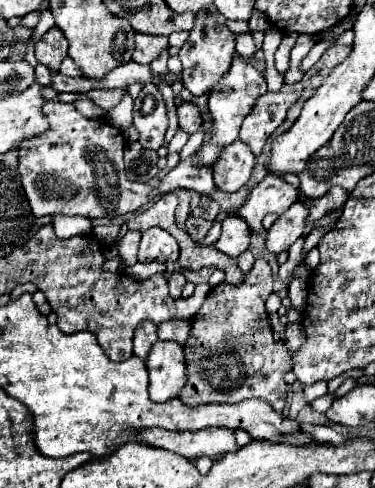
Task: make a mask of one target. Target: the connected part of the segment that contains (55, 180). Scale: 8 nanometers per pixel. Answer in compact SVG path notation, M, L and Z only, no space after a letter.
M44 104L50 130L20 144L20 180L34 216L80 214L86 218L112 218L134 212L148 204L158 190L130 182L124 170L124 136L102 118L82 116L74 104Z

